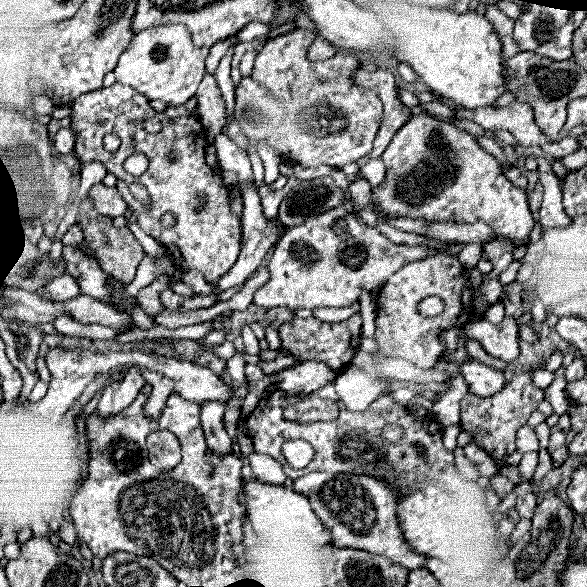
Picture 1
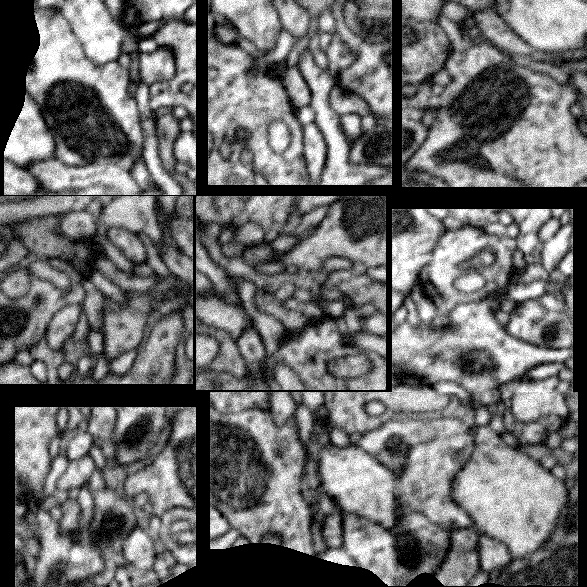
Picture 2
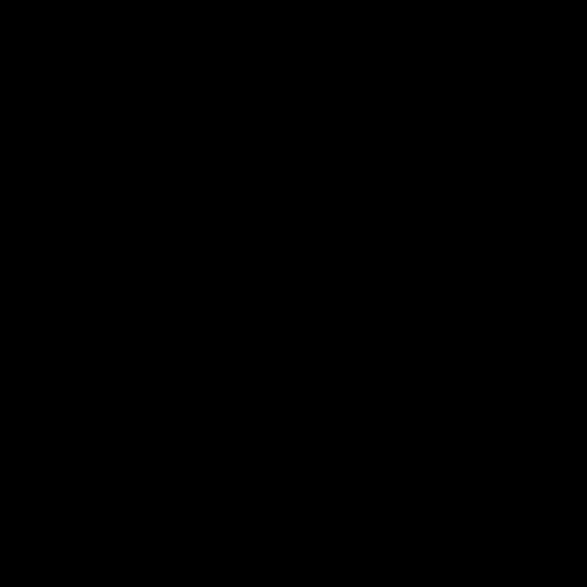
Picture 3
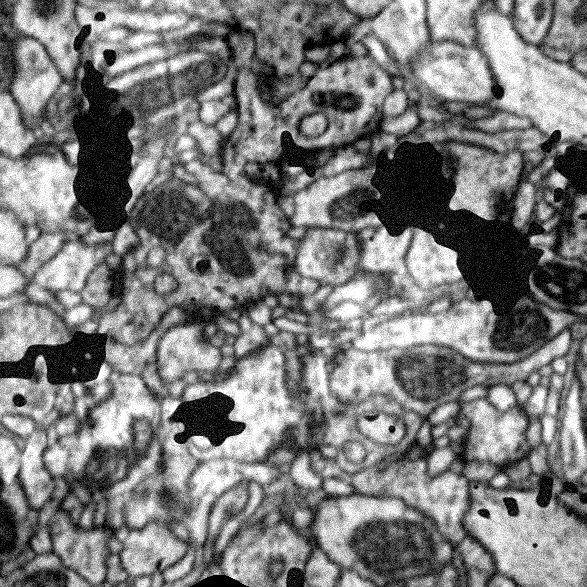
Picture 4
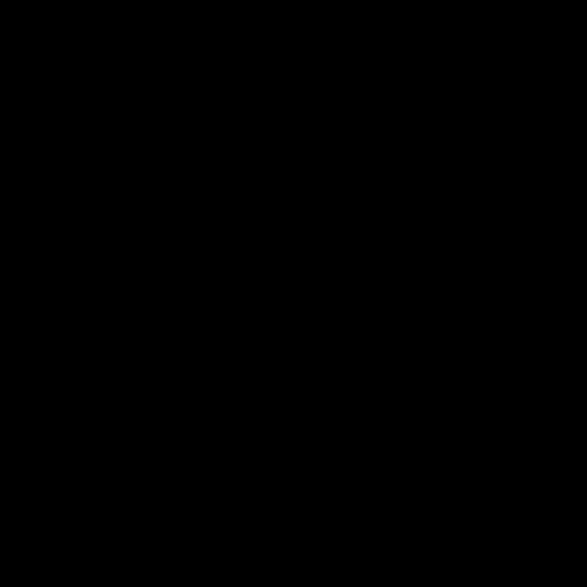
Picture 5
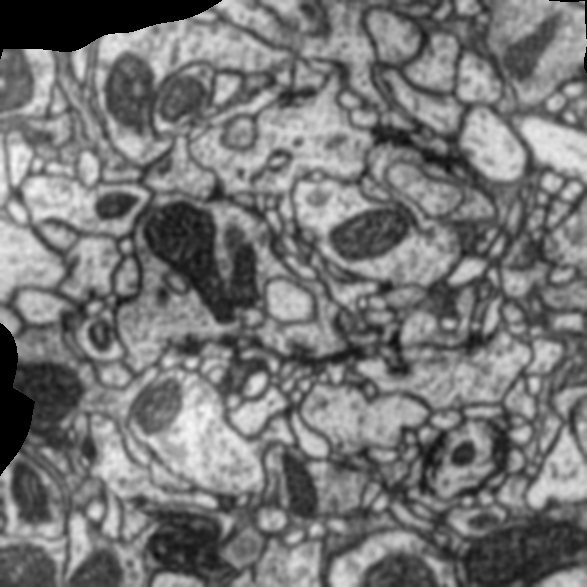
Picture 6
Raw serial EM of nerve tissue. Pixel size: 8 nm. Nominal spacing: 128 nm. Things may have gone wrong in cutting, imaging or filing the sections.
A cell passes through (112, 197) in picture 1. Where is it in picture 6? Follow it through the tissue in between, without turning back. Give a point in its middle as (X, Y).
(128, 279)

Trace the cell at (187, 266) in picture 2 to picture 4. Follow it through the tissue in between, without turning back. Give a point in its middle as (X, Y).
(184, 349)

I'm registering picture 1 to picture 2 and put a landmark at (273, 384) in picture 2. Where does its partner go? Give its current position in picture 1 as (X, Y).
(233, 437)

